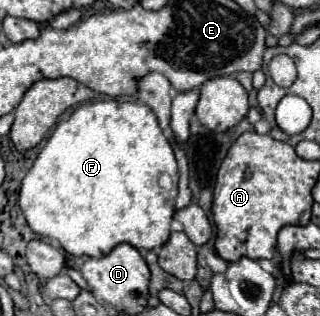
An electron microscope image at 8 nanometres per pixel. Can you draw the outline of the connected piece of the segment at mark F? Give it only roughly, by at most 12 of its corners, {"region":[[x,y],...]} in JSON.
{"region":[[143,102],[61,120],[21,182],[71,256],[161,248],[179,170]]}

